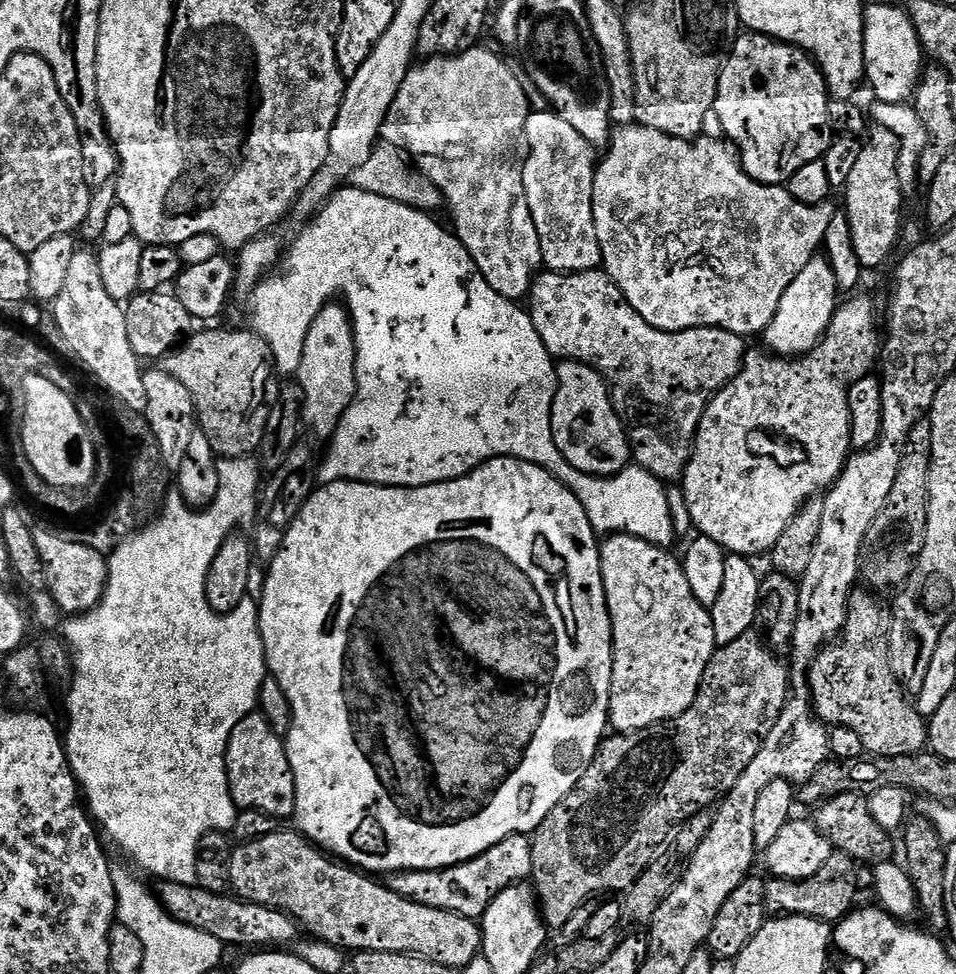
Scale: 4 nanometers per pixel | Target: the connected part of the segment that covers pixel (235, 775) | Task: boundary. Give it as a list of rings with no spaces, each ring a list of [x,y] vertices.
[[[260,711],[246,714],[230,734],[228,749],[224,755],[228,789],[237,809],[261,812],[276,820],[295,817],[296,787],[294,774],[285,741],[275,732]]]

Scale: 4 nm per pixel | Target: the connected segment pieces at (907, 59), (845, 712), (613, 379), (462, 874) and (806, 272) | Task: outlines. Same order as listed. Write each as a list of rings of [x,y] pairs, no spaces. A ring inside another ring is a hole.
[[[872,2],[865,7],[864,75],[867,87],[872,87],[876,100],[895,104],[909,103],[916,92],[925,60],[912,19],[903,7],[895,8],[895,3],[892,2],[886,6],[878,6]]]
[[[853,591],[848,597],[848,617],[842,635],[835,642],[821,648],[807,673],[810,685],[810,703],[817,716],[828,726],[852,728],[862,738],[862,746],[869,757],[915,756],[928,746],[928,722],[916,709],[890,662],[890,626],[892,614],[889,605],[871,591]]]
[[[603,270],[541,271],[526,297],[526,308],[534,322],[534,330],[538,330],[538,338],[542,338],[542,346],[546,346],[553,358],[560,362],[576,360],[579,364],[589,364],[600,373],[611,391],[613,404],[622,410],[632,443],[632,460],[662,481],[679,481],[692,457],[692,444],[706,406],[744,366],[745,337],[721,328],[691,328],[681,332],[658,330],[630,306],[620,287]]]
[[[527,835],[511,836],[470,858],[461,864],[438,870],[422,870],[421,872],[393,872],[386,883],[394,894],[402,894],[410,902],[418,902],[422,906],[434,906],[434,910],[450,910],[454,914],[462,914],[466,918],[479,921],[484,911],[506,890],[515,884],[523,884],[532,874],[532,842]]]
[[[817,254],[810,258],[810,262],[802,266],[798,278],[786,286],[786,294],[782,294],[782,302],[778,302],[774,322],[770,322],[762,334],[763,347],[769,353],[785,358],[799,358],[813,352],[820,339],[827,336],[841,296],[838,278],[834,276],[828,257]]]

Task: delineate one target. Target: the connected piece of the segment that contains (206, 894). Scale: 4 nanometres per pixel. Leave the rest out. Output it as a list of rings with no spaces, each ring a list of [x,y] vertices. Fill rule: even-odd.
[[[165,880],[159,885],[158,897],[161,907],[165,909],[178,922],[185,923],[197,930],[205,931],[216,938],[222,945],[232,948],[248,948],[244,950],[262,950],[267,946],[288,946],[297,939],[298,925],[293,916],[287,916],[278,908],[267,908],[249,900],[242,900],[235,894],[224,892],[211,892],[200,887],[199,884],[175,884],[173,880]]]

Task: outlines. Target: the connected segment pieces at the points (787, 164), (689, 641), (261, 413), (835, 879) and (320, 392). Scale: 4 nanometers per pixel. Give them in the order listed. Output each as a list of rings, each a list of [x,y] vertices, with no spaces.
[[[745,31],[743,34],[737,35],[736,43],[732,45],[726,59],[723,61],[714,110],[718,114],[718,119],[722,122],[725,137],[731,141],[738,153],[740,166],[743,168],[744,173],[750,178],[754,178],[759,184],[784,186],[787,185],[790,178],[794,178],[794,174],[798,170],[802,170],[802,166],[810,166],[810,162],[823,160],[826,150],[831,146],[834,131],[831,122],[828,120],[827,108],[829,101],[828,83],[824,81],[819,64],[807,52],[803,52],[801,48],[793,48],[790,44],[784,44],[781,40],[773,40],[771,36],[763,36],[760,32]]]
[[[625,532],[609,535],[600,546],[602,582],[612,619],[612,693],[608,718],[617,733],[637,732],[682,715],[694,702],[706,666],[718,647],[711,611],[694,598],[683,563],[670,553],[668,548],[659,548]]]
[[[220,326],[209,327],[212,328],[209,332],[197,331],[164,357],[162,367],[190,390],[198,428],[205,432],[216,456],[236,460],[251,452],[252,455],[259,453],[266,418],[270,418],[270,410],[276,402],[277,373],[270,346],[258,333],[223,332],[216,327]]]
[[[833,850],[822,870],[810,878],[787,880],[781,876],[769,879],[764,886],[764,897],[769,913],[786,916],[809,916],[825,922],[839,922],[857,907],[856,895],[861,895],[858,886],[858,862],[846,852]]]
[[[343,303],[328,304],[320,311],[318,318],[314,318],[314,322],[306,334],[300,368],[294,376],[304,395],[302,420],[307,431],[309,428],[316,436],[332,437],[340,424],[340,419],[346,414],[346,410],[356,397],[356,335],[352,329],[352,316]]]

